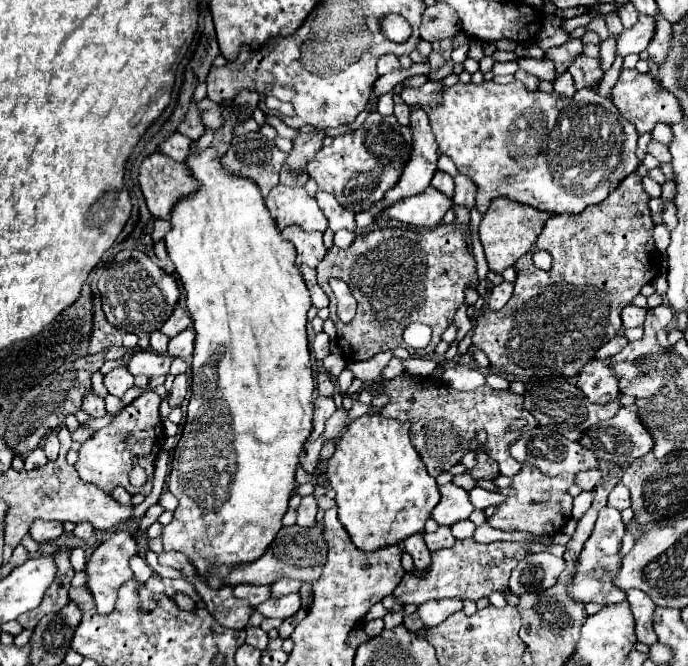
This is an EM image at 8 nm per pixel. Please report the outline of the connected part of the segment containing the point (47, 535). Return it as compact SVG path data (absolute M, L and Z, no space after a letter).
M35 520L29 530L31 538L35 542L45 542L45 540L55 540L63 534L63 524L61 522L49 522L49 520Z

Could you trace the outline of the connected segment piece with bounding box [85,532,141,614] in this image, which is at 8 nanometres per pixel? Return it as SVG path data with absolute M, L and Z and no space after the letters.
M115 532L111 534L89 558L87 562L87 586L91 588L93 596L95 596L95 604L97 604L97 612L99 614L111 614L115 610L115 600L117 600L117 592L119 588L133 576L131 572L131 566L129 566L129 560L133 556L141 554L139 552L139 544L137 540L129 534L129 532Z

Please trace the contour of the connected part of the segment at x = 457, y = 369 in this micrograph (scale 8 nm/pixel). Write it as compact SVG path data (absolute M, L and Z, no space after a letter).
M459 364L453 368L445 368L441 382L451 386L451 388L457 388L457 390L475 390L475 388L485 384L485 376L469 366Z

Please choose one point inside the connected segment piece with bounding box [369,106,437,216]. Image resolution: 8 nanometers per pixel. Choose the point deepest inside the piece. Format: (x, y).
(418, 176)

